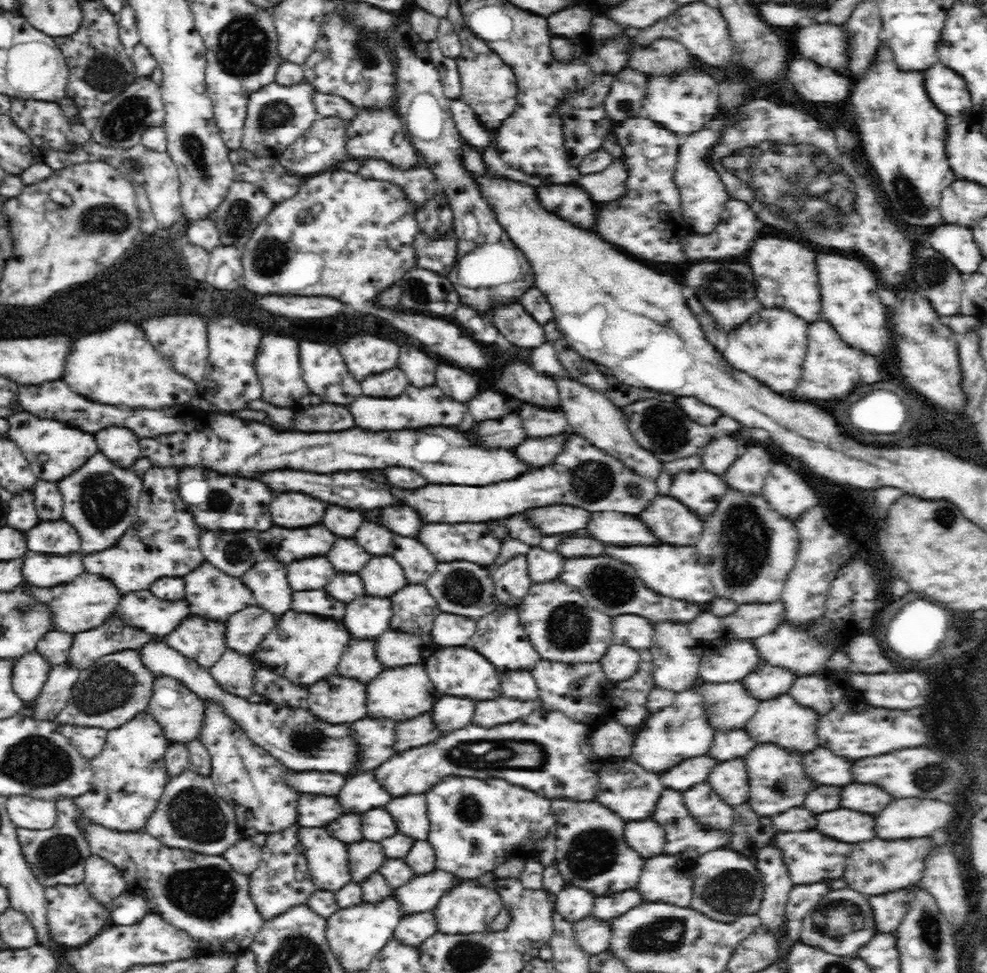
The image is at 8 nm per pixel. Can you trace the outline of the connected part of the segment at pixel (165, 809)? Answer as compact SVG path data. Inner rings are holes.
M189 769L180 775L170 776L156 810L147 818L142 831L169 848L214 856L223 856L230 846L244 838L237 825L234 807L217 794L212 778Z

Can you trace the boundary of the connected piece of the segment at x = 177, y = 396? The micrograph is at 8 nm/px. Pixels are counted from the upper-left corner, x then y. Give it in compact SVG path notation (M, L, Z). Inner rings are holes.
M120 322L106 332L80 338L72 346L64 380L70 388L102 404L124 404L124 408L156 408L188 405L198 394L198 384L180 373L150 344L138 326Z

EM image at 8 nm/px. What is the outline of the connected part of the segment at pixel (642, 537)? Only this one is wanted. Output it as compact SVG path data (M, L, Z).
M594 512L594 518L588 530L592 538L598 538L614 546L658 546L662 544L642 520L630 514Z

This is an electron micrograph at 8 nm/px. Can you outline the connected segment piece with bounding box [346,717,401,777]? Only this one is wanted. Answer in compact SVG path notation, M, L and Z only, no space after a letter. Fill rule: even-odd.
M367 717L352 723L354 735L362 747L364 758L359 762L358 770L350 772L349 777L368 770L378 769L379 766L395 756L398 744L398 724L400 721L388 718Z

